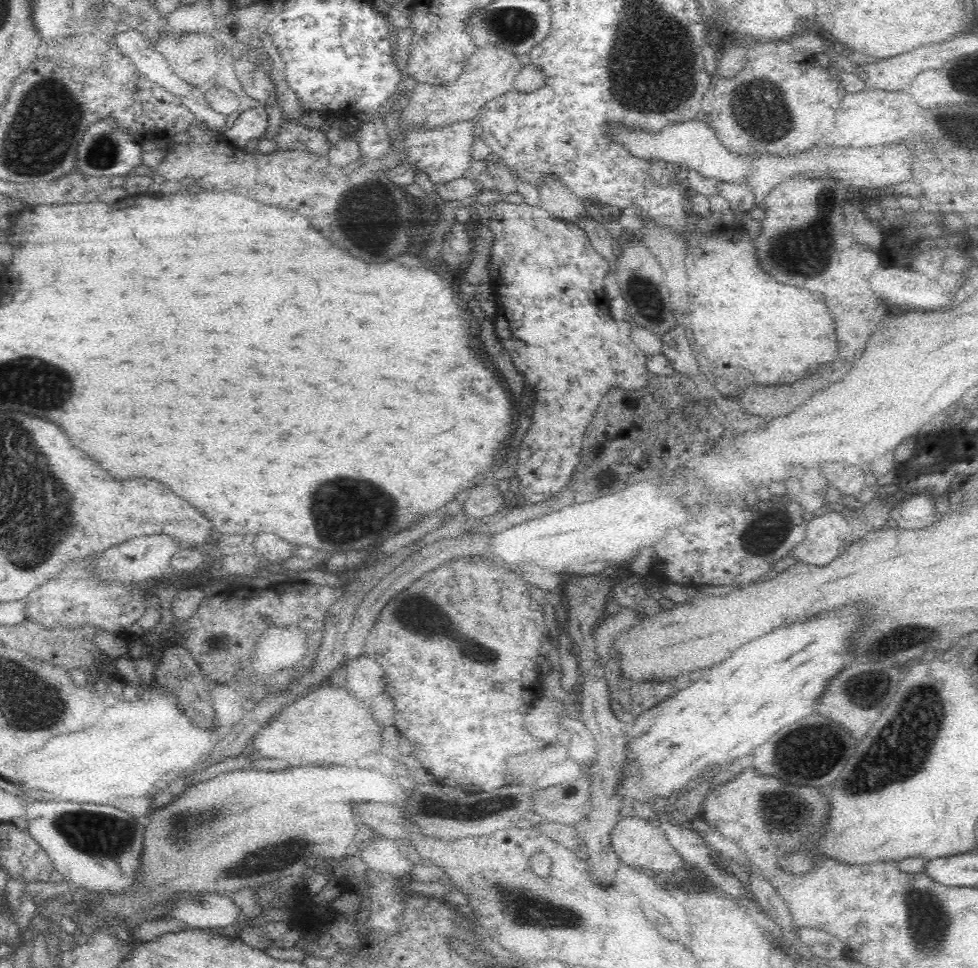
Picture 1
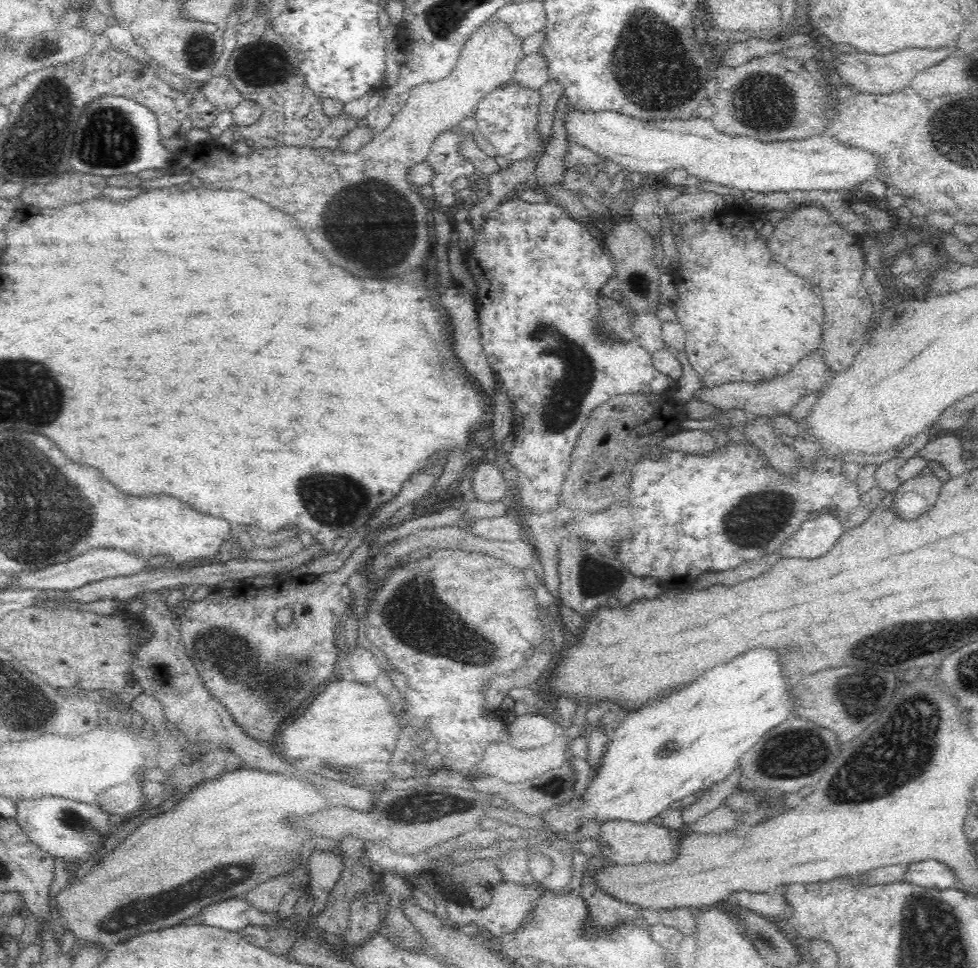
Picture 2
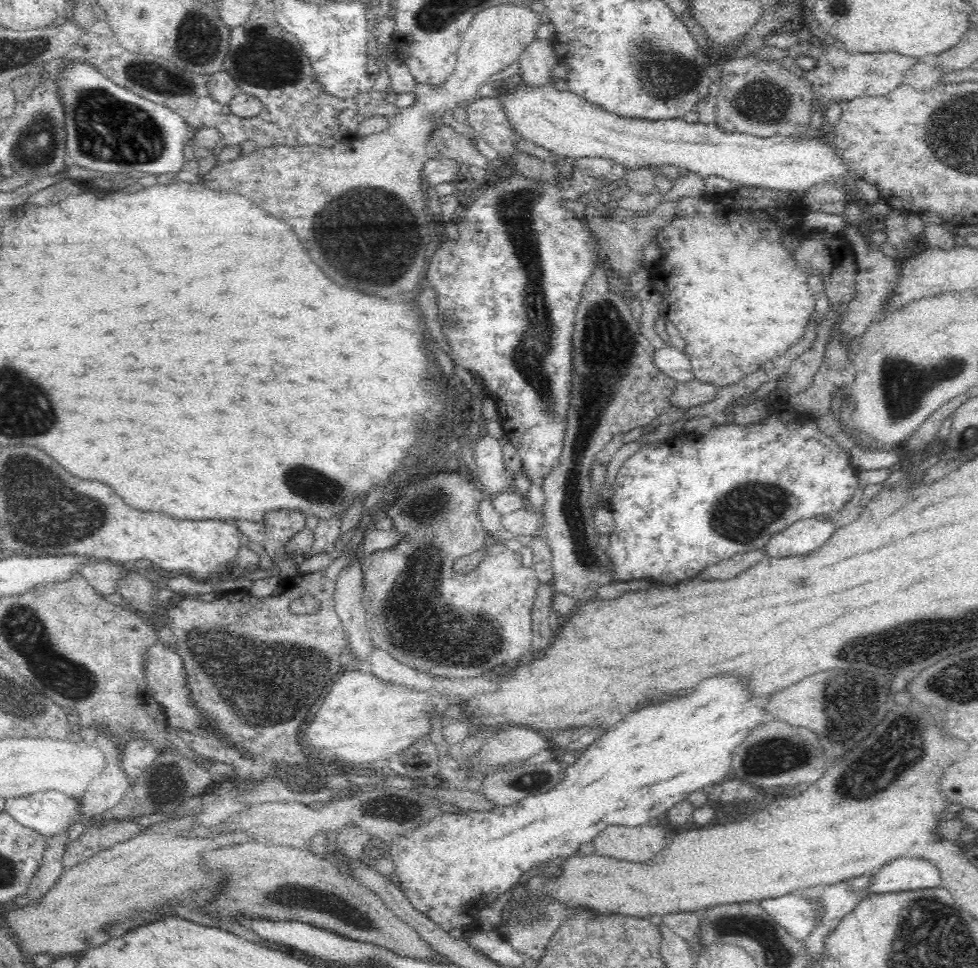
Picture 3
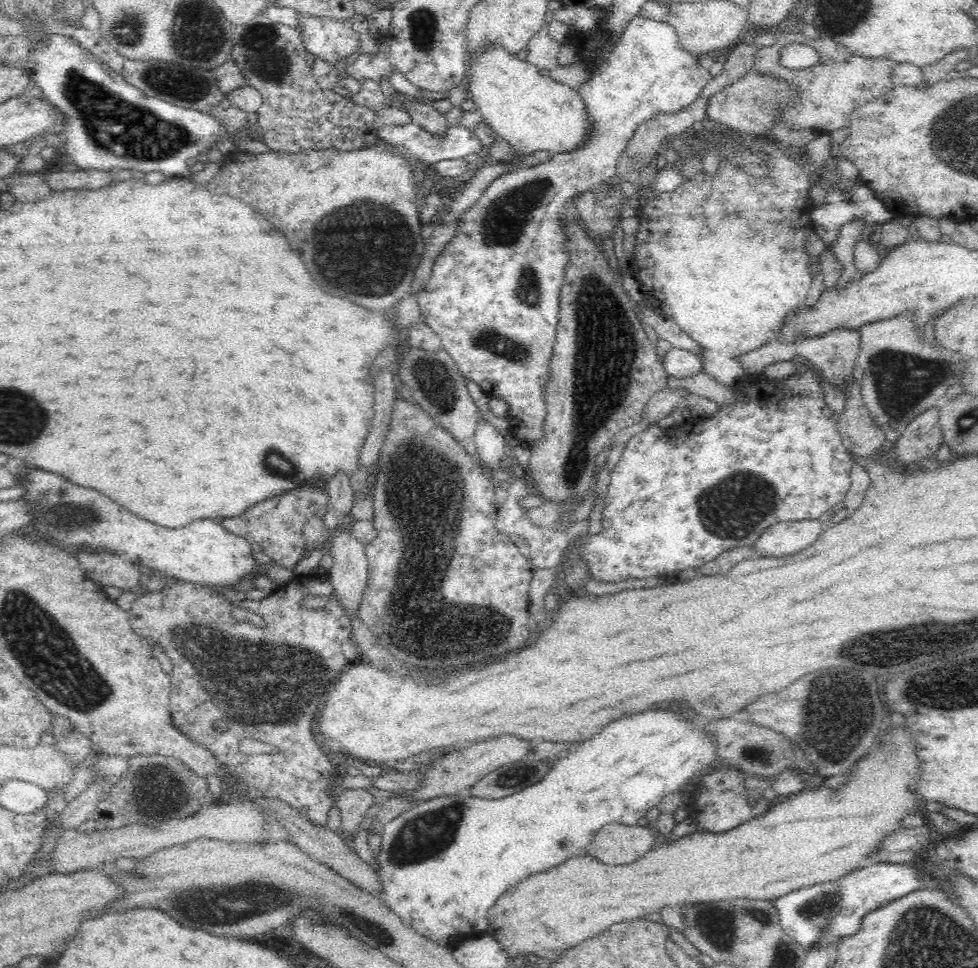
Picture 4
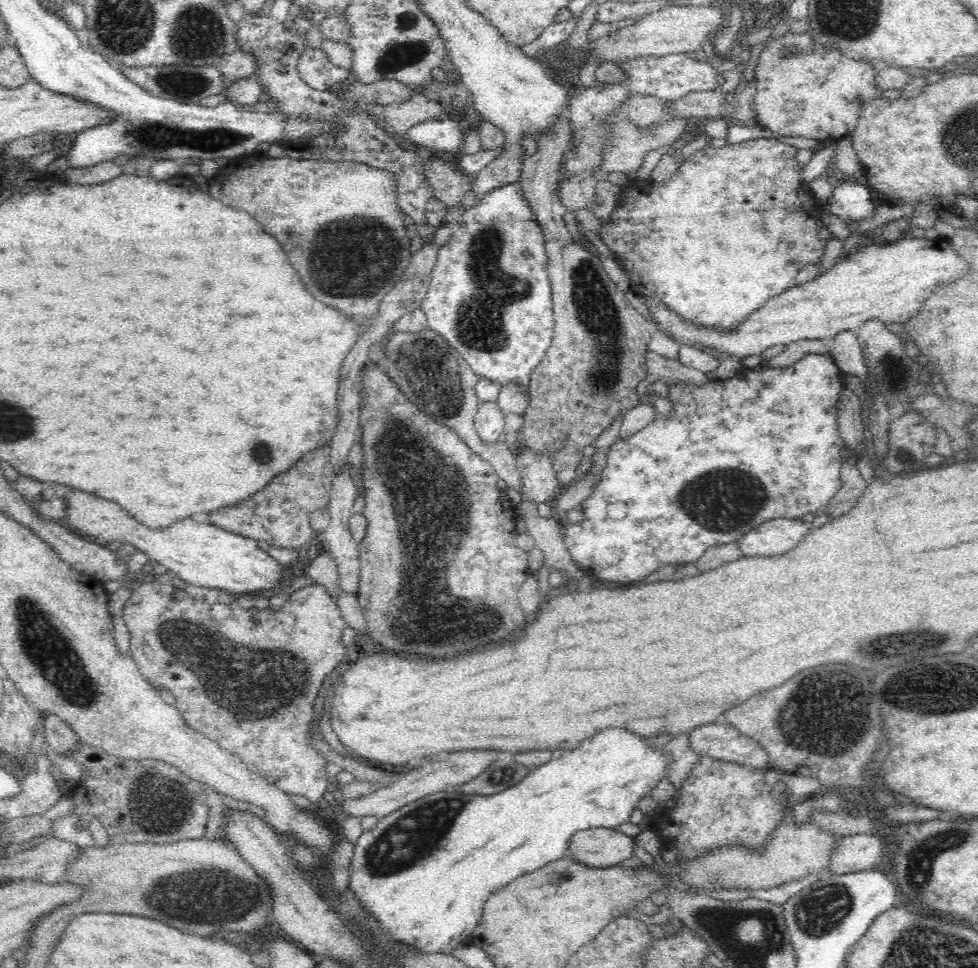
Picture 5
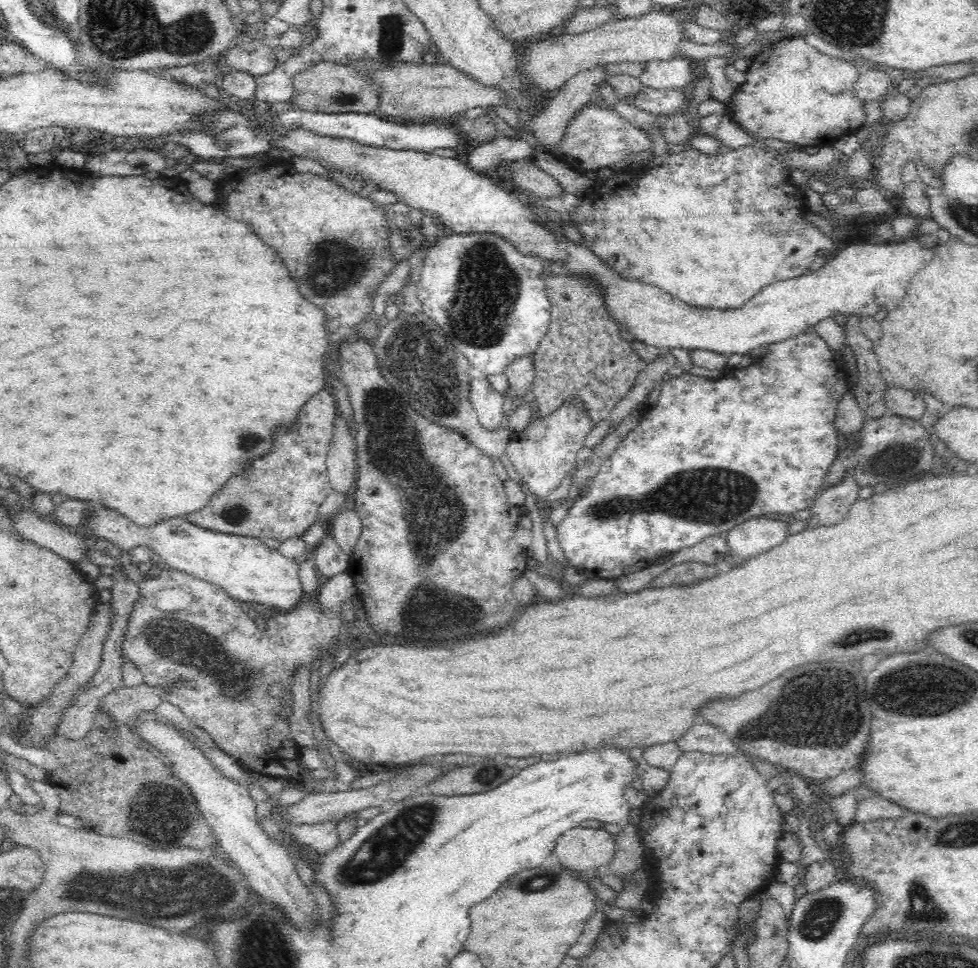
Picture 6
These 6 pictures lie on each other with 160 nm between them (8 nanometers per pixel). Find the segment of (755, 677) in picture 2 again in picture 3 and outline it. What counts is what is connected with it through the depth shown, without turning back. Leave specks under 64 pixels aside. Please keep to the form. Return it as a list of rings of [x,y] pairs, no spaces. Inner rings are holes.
[[[728,674],[706,678],[688,696],[672,698],[660,706],[648,706],[626,716],[616,728],[608,730],[598,742],[586,748],[574,766],[566,768],[566,778],[554,790],[530,794],[514,806],[496,805],[496,810],[445,811],[430,822],[396,836],[384,849],[393,860],[394,874],[401,882],[399,887],[410,903],[450,932],[461,927],[462,919],[484,909],[531,873],[539,872],[548,862],[560,862],[576,854],[580,845],[592,843],[608,825],[648,825],[651,818],[668,812],[695,790],[732,777],[734,748],[766,721],[766,710],[752,702],[752,696],[738,678]]]

